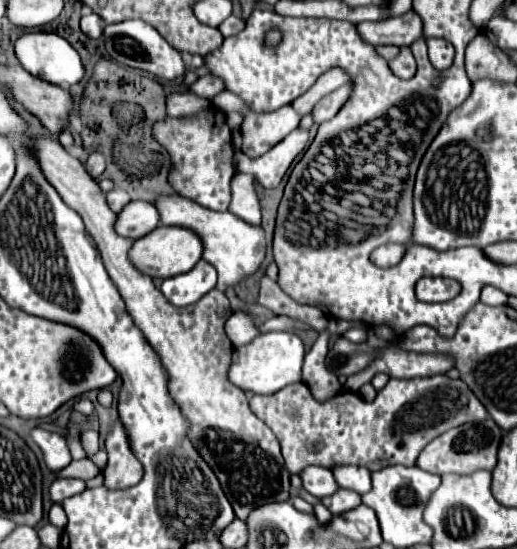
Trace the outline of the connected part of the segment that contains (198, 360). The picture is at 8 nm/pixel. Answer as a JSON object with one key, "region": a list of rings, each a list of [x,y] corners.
{"region":[[[47,137],[31,139],[31,147],[35,157],[39,157],[37,161],[47,181],[57,189],[61,199],[83,217],[85,229],[95,239],[103,265],[119,289],[133,323],[143,331],[147,343],[159,355],[161,365],[167,371],[169,395],[177,401],[181,413],[189,421],[189,441],[207,465],[211,465],[235,515],[247,519],[251,509],[257,509],[259,505],[287,501],[291,473],[283,463],[279,441],[273,431],[251,413],[243,389],[229,381],[233,345],[223,327],[233,309],[229,307],[225,293],[211,289],[211,293],[203,295],[195,305],[183,309],[169,305],[151,277],[139,273],[139,269],[131,265],[129,249],[133,241],[115,233],[117,213],[109,209],[105,193],[97,181],[89,177],[81,161],[71,157],[59,141]]]}

